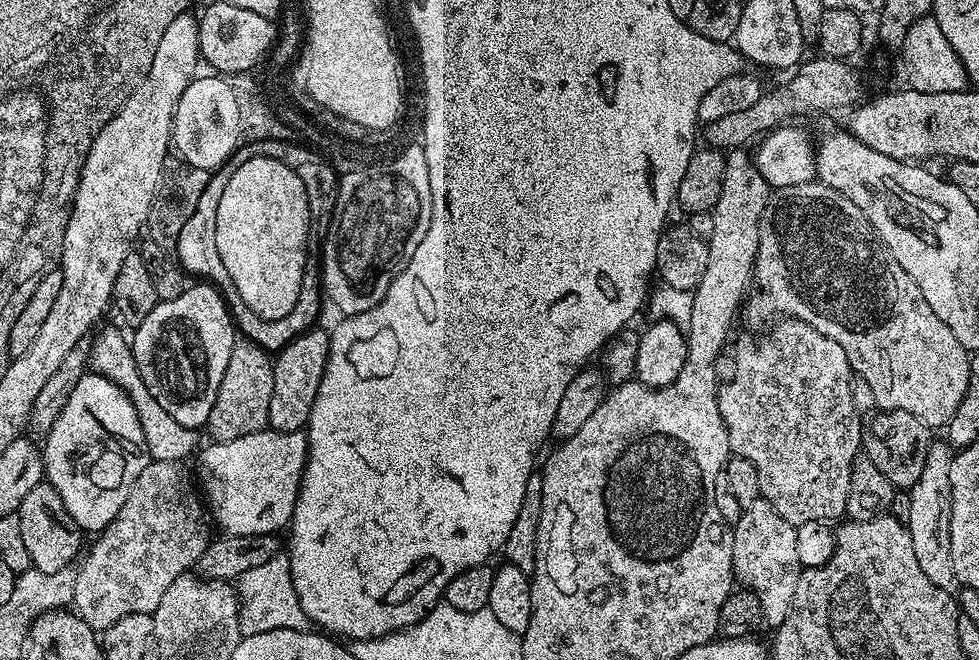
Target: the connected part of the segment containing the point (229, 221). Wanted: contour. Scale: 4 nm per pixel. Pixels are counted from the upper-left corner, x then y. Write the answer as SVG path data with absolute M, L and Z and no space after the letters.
M273 156L253 158L252 164L241 168L240 171L230 176L228 189L222 190L222 194L218 198L218 226L214 234L214 242L218 242L218 254L222 258L222 266L226 266L226 271L230 274L230 282L234 282L234 290L238 290L238 294L242 294L242 302L246 302L246 306L250 310L254 310L254 314L258 314L258 318L261 316L284 316L284 312L288 312L288 308L292 308L292 300L296 300L296 288L300 288L300 260L304 260L304 255L308 253L309 218L306 186L302 186L302 178L298 178L293 165L278 162Z

